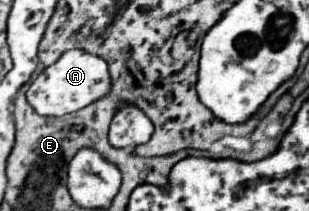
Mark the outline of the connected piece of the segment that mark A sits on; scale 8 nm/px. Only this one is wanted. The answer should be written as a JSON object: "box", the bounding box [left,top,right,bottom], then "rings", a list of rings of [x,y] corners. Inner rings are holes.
{"box":[27,50,111,116],"rings":[[[67,50],[55,64],[47,66],[29,86],[27,102],[41,116],[65,116],[77,112],[95,100],[101,100],[111,92],[111,76],[108,64],[85,50]]]}

